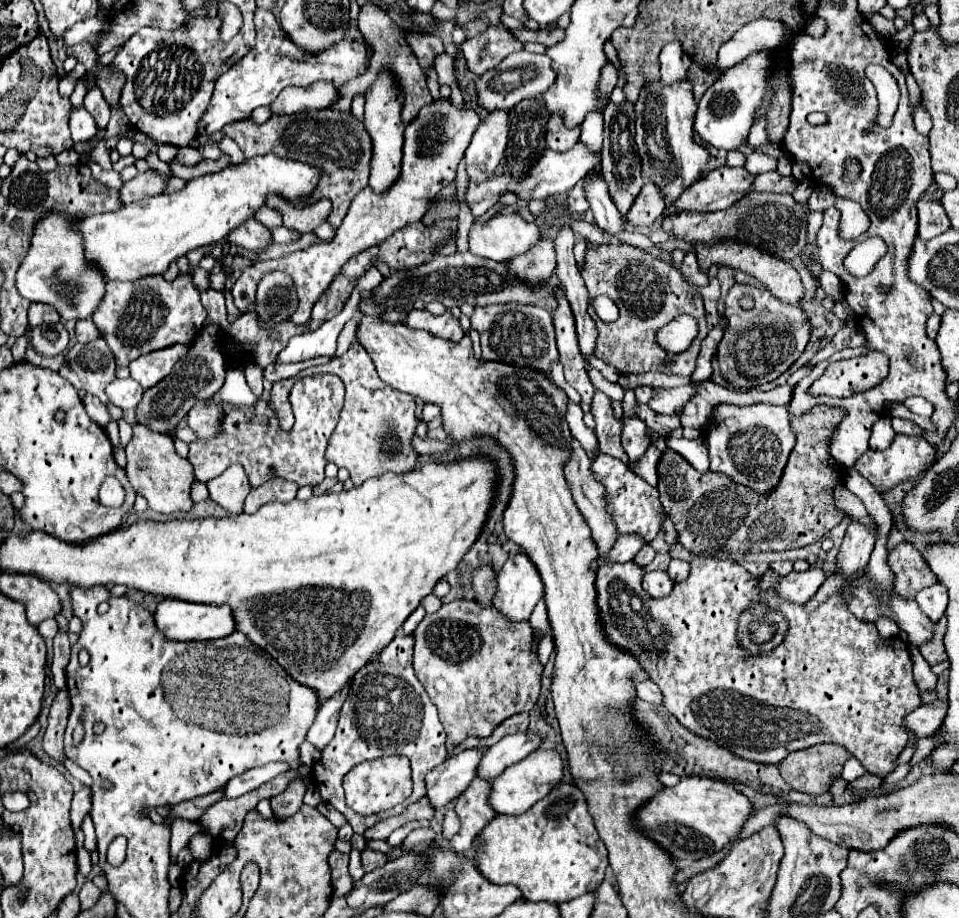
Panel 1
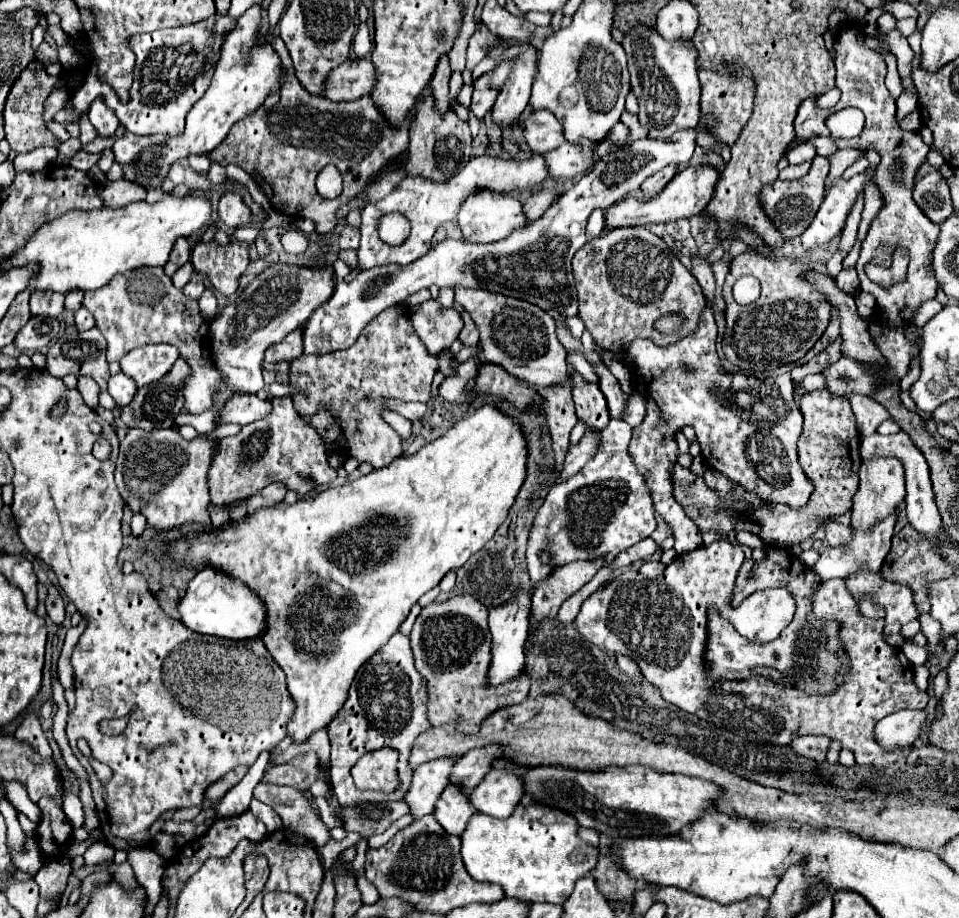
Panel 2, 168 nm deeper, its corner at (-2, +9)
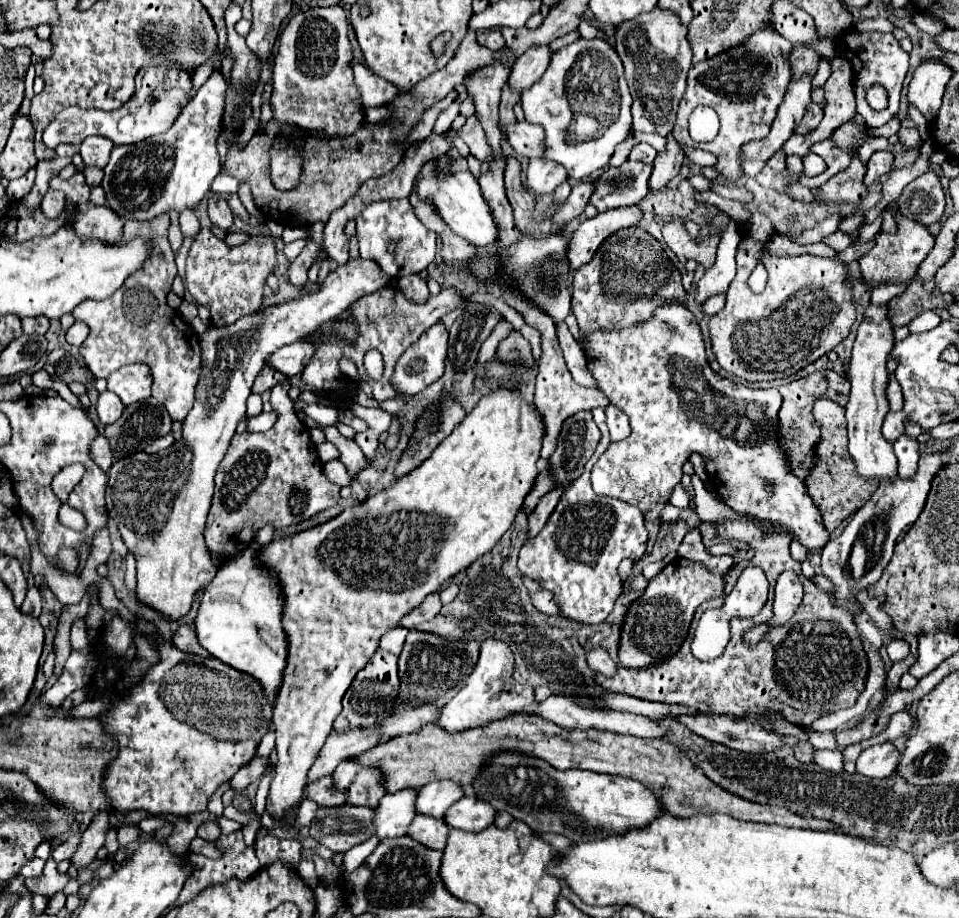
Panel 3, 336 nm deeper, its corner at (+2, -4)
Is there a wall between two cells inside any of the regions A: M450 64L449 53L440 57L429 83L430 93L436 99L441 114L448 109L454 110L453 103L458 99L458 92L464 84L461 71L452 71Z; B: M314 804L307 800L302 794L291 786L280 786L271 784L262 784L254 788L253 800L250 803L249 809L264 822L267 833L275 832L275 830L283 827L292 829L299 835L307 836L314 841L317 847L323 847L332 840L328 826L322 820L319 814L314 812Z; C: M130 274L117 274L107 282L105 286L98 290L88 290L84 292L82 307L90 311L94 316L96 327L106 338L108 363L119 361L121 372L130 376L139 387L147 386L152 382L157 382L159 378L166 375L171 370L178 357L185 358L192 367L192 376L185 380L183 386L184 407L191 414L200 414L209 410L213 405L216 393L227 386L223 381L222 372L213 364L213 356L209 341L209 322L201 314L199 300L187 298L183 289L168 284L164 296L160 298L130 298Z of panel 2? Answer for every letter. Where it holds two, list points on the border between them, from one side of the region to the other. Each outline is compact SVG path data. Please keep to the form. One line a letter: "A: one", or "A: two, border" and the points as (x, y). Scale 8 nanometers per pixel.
A: two, border (453, 71), (449, 75), (447, 83), (449, 88), (449, 108)
B: two, border (253, 798), (255, 797), (267, 803), (279, 815), (283, 826)
C: two, border (179, 356), (177, 349), (173, 345), (160, 342), (134, 347), (119, 361)

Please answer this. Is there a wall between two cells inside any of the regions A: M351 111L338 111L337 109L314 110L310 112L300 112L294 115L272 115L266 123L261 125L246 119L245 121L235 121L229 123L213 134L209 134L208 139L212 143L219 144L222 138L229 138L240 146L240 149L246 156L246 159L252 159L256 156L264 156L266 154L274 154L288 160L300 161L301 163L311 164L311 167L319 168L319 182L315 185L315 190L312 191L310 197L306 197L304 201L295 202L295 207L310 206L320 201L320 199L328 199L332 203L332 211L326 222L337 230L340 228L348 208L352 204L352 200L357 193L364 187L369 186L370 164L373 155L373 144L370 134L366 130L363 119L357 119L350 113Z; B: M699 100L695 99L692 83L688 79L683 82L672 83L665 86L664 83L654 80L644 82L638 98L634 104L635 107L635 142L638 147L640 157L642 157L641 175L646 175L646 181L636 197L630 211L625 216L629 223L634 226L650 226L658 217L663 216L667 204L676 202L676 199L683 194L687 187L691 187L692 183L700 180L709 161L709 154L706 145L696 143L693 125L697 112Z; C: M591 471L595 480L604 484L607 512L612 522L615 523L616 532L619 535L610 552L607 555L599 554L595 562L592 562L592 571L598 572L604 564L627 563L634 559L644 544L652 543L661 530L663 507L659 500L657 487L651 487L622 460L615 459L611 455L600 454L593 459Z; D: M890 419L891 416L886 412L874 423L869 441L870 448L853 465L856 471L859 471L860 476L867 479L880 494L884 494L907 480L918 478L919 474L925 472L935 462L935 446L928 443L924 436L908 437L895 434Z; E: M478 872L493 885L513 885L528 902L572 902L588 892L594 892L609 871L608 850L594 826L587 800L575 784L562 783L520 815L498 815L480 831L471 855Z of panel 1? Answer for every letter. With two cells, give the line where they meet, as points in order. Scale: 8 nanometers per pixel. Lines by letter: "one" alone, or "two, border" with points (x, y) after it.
A: one
B: two, border (652, 183), (659, 188), (667, 203)
C: two, border (619, 536), (632, 533), (644, 543)
D: two, border (895, 434), (886, 448), (869, 449)
E: one

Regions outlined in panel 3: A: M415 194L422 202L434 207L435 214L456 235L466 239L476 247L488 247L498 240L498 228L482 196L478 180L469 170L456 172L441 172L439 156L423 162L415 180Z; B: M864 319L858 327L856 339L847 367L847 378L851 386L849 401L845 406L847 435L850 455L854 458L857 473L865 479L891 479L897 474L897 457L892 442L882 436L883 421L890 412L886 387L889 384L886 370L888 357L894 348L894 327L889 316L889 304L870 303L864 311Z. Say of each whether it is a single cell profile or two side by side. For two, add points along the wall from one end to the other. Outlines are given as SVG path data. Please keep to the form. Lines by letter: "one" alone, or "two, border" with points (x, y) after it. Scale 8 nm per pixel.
A: one
B: one

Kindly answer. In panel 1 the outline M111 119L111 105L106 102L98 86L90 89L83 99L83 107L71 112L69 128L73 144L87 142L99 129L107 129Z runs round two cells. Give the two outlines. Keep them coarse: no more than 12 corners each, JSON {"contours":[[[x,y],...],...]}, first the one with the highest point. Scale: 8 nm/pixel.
{"contours":[[[98,86],[90,89],[83,106],[98,129],[107,129],[111,105]],[[84,106],[71,112],[73,144],[87,142],[99,130]]]}

